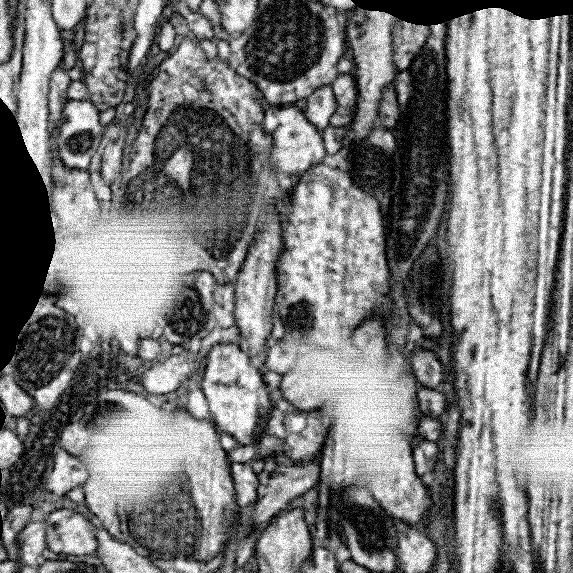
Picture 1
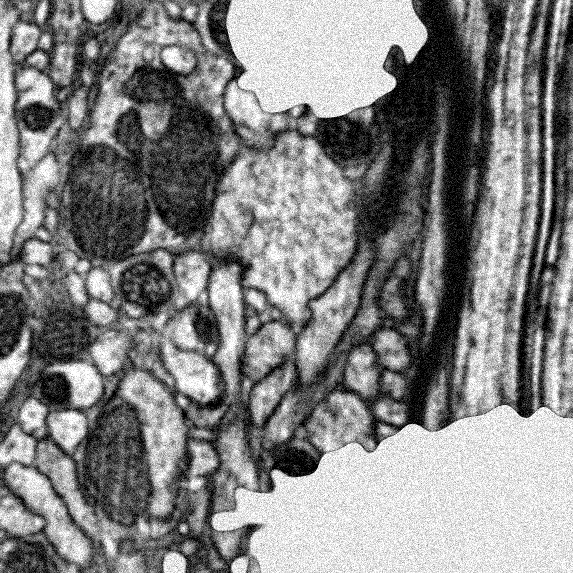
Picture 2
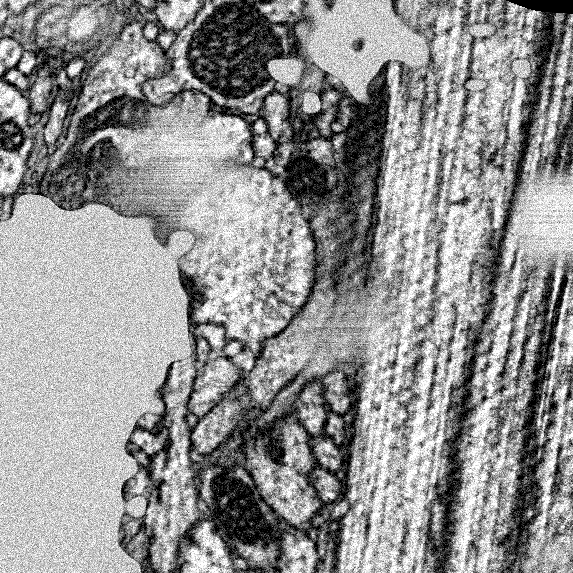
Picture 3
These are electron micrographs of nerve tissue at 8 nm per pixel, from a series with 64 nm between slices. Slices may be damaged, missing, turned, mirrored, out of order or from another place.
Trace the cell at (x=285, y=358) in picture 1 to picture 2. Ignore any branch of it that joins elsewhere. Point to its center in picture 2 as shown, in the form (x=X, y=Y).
(x=253, y=324)

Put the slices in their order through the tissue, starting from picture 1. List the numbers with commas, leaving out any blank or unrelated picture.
1, 2, 3

